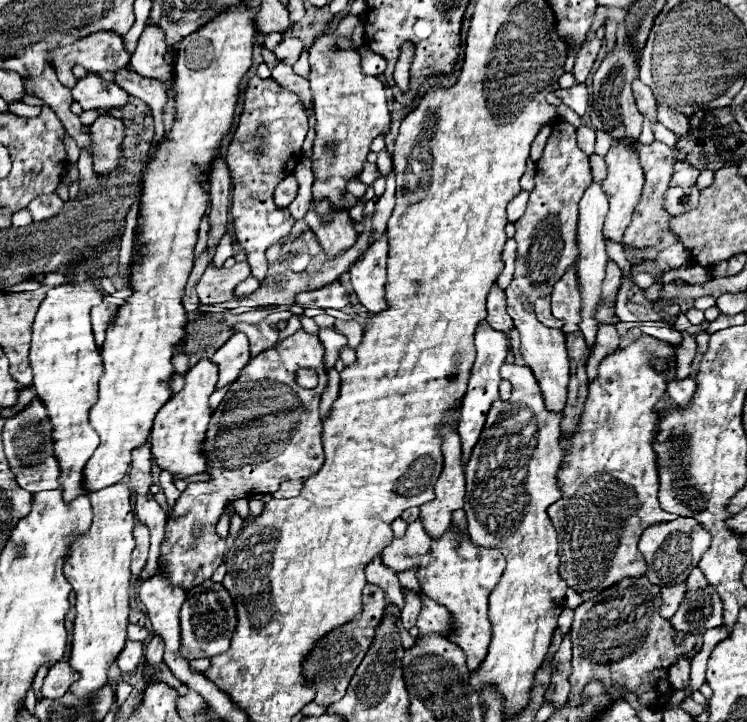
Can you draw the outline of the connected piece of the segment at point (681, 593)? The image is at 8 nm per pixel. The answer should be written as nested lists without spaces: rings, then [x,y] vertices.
[[[686,582],[676,584],[676,586],[664,586],[662,588],[662,608],[660,614],[664,618],[672,618],[672,614],[678,610],[680,602],[686,596]]]

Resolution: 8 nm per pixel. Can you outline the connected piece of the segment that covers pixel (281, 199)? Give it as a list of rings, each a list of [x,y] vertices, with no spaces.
[[[290,174],[290,176],[286,176],[286,178],[274,188],[274,202],[276,202],[276,206],[278,206],[278,208],[288,206],[288,204],[294,200],[296,192],[298,192],[298,182],[296,182],[296,178]]]

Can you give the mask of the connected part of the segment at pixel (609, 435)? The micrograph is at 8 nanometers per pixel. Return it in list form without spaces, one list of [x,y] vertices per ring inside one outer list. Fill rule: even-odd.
[[[643,337],[624,349],[608,354],[598,368],[598,377],[590,384],[590,394],[586,400],[586,410],[580,420],[580,428],[572,438],[572,448],[564,456],[560,470],[560,488],[564,496],[560,502],[548,508],[548,516],[558,532],[558,554],[564,564],[560,564],[560,576],[574,588],[578,594],[598,588],[604,590],[626,576],[642,576],[646,572],[646,562],[638,552],[636,544],[644,528],[656,522],[676,520],[676,514],[670,514],[658,504],[658,456],[654,452],[656,432],[660,424],[660,412],[654,410],[656,402],[666,394],[668,378],[676,374],[676,350],[668,342],[652,339],[643,344]],[[652,360],[666,360],[666,370],[656,372]]]

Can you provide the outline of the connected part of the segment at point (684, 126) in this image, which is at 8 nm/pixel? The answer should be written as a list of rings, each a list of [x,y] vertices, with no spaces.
[[[658,106],[658,122],[662,122],[668,130],[672,130],[678,138],[688,134],[688,118],[672,112],[670,108]]]

